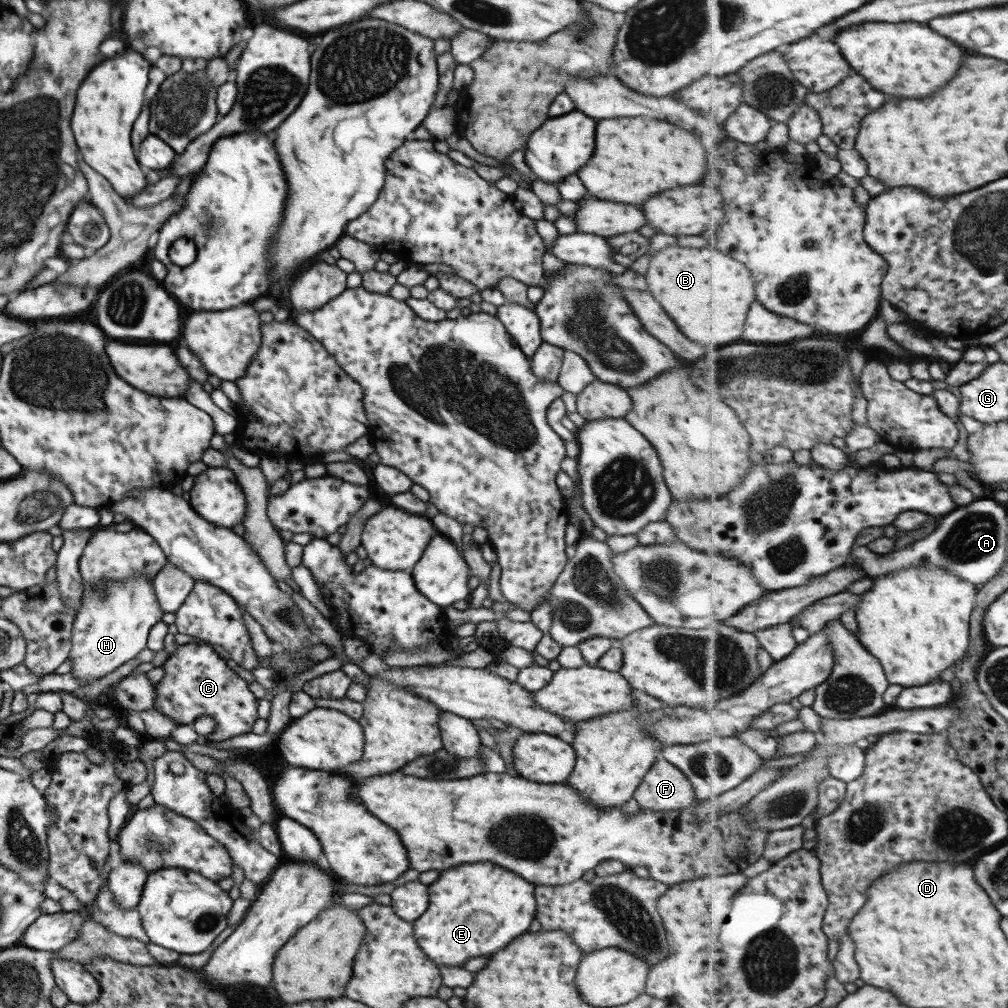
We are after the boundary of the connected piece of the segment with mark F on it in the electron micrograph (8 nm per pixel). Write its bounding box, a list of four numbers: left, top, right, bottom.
[633,757,697,812]

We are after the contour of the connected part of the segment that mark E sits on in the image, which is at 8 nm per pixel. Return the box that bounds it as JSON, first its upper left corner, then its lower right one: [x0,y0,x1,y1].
[412,864,536,968]

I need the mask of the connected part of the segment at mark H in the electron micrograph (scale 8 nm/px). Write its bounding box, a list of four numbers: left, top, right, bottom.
[69,576,163,686]

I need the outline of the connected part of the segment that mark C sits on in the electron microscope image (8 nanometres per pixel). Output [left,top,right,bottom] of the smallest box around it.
[153,641,259,742]

